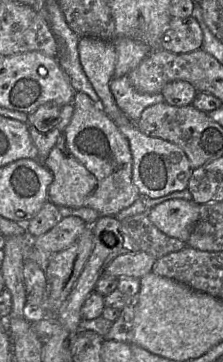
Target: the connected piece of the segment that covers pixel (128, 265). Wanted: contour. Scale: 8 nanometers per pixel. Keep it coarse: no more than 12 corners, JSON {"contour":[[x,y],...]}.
{"contour":[[144,251],[113,259],[104,276],[141,279],[157,259]]}

